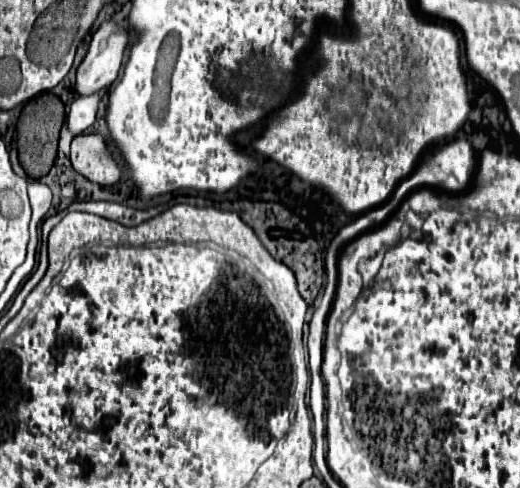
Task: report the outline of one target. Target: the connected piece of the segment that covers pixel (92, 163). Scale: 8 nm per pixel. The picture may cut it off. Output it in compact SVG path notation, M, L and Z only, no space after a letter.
M99 132L79 134L73 138L71 164L79 174L101 186L111 186L121 178L121 166L115 162Z

